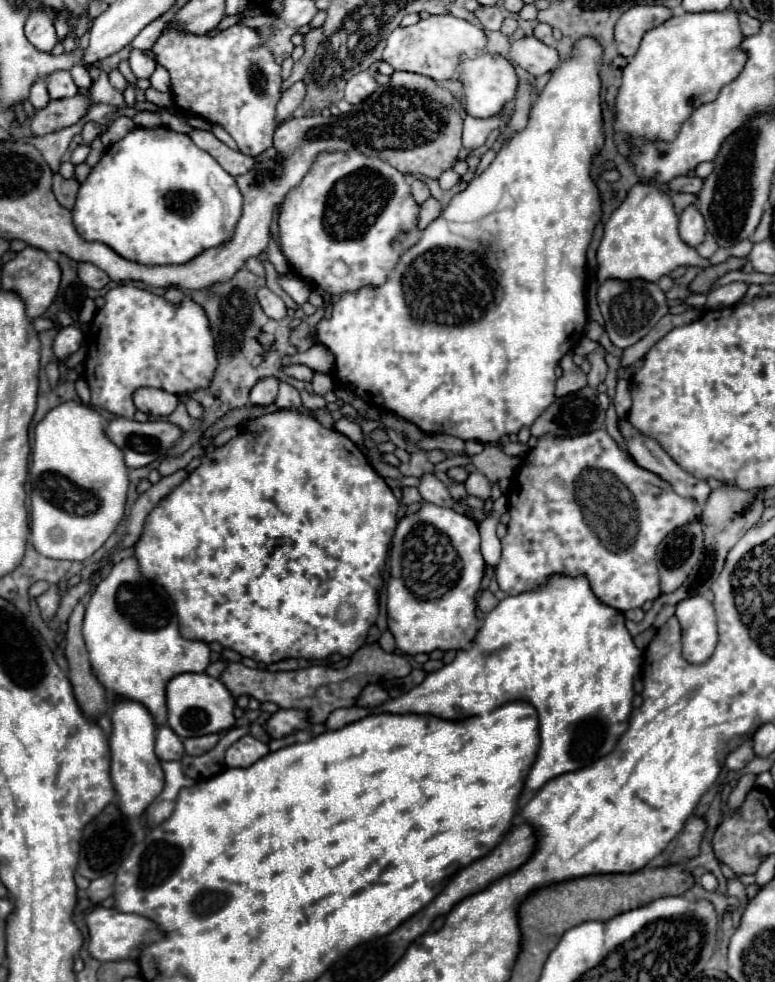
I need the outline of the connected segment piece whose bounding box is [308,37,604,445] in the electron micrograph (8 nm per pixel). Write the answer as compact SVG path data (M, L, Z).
M584 37L576 43L574 55L564 61L550 77L544 91L538 95L536 103L530 109L530 121L524 131L514 135L496 155L492 165L472 179L460 195L452 197L448 207L442 211L442 215L432 221L424 231L420 241L410 247L400 261L396 263L394 271L386 279L384 285L378 287L360 287L356 293L344 293L338 303L332 307L330 317L322 317L314 331L308 335L316 343L324 345L334 355L334 377L338 383L342 383L346 389L350 389L356 397L366 401L366 397L372 399L372 403L396 413L398 417L414 423L424 433L444 433L458 437L462 441L480 441L480 443L498 443L504 435L518 433L522 427L530 427L546 407L550 407L556 399L554 387L556 387L556 365L560 359L574 349L574 345L584 335L586 327L586 249L592 239L594 227L600 219L600 195L590 179L590 163L592 155L600 151L604 145L604 133L602 133L602 107L600 107L600 77L598 77L598 65L602 57L602 47L596 39Z

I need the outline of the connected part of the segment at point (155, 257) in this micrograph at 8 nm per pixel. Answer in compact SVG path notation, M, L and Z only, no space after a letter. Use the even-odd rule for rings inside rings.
M136 127L124 139L110 145L82 183L72 209L76 231L86 241L102 241L124 259L142 265L180 265L210 247L218 247L232 237L240 215L242 195L234 177L212 155L196 147L188 135L168 127Z

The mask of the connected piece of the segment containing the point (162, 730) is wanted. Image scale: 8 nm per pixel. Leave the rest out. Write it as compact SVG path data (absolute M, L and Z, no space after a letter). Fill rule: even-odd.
M160 725L158 727L158 733L156 733L156 755L162 761L178 761L184 755L182 739L168 725Z

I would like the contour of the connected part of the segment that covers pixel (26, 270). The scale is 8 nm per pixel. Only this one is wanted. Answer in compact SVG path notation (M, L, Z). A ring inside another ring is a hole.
M26 247L12 261L4 263L4 267L2 267L2 289L16 293L24 301L26 315L30 319L36 319L36 317L44 315L44 311L50 307L50 303L56 297L58 285L60 285L60 267L42 249Z

